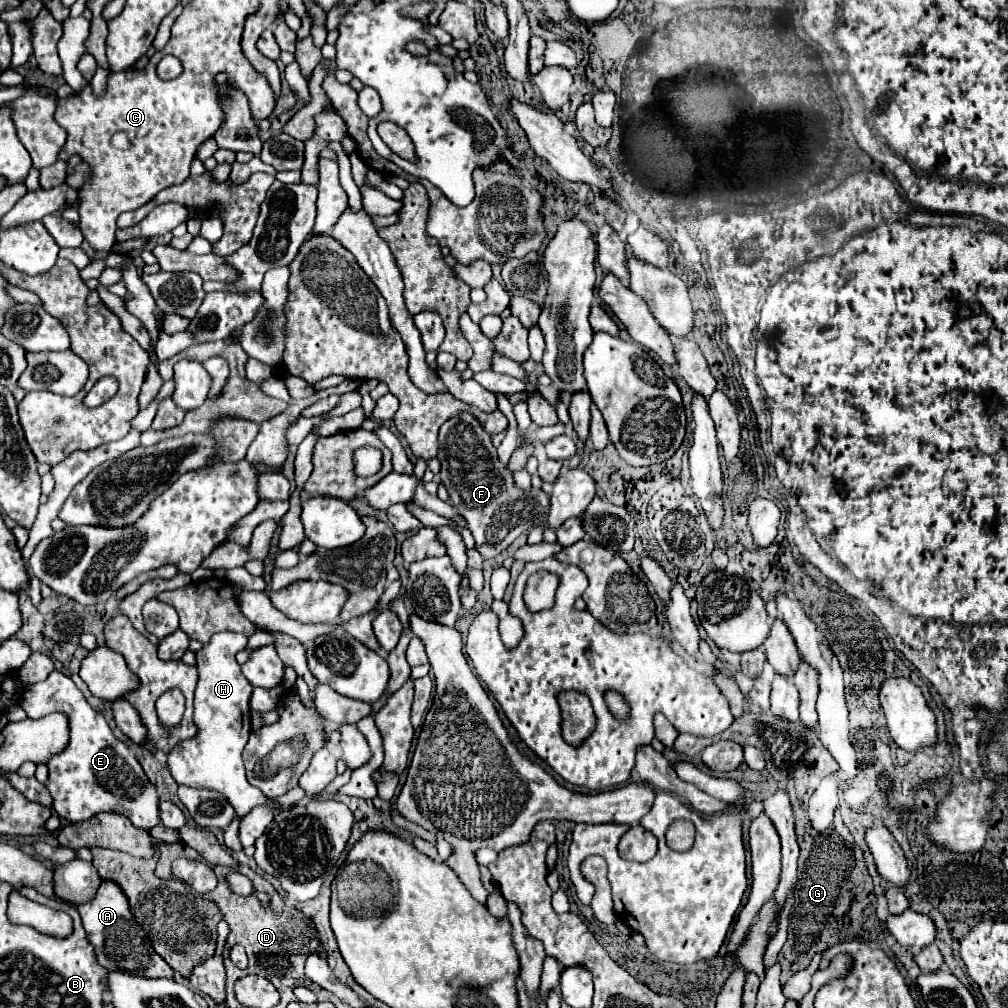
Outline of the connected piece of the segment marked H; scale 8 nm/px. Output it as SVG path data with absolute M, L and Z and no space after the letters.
M218 632L210 638L202 650L196 652L198 660L198 686L194 696L194 724L198 726L198 734L190 740L180 742L168 754L168 768L174 776L176 784L184 784L190 788L208 788L218 790L228 804L242 818L256 806L280 808L280 804L266 798L258 788L248 784L242 764L242 750L252 732L250 720L250 696L252 686L240 672L240 664L236 662L236 654L246 648L248 636L236 632Z

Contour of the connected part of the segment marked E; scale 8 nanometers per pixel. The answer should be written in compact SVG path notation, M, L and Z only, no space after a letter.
M52 672L46 680L32 684L24 690L24 696L20 698L20 706L26 710L28 718L42 718L54 712L64 712L68 716L68 732L70 732L70 740L68 740L68 748L64 748L64 752L60 752L58 756L52 756L52 760L48 760L48 780L46 780L46 790L52 796L52 808L56 810L56 814L68 822L82 822L92 818L98 812L118 812L124 814L132 820L134 826L138 828L146 828L152 830L156 824L160 824L158 818L158 794L156 788L152 786L152 782L146 778L140 762L136 760L134 752L120 742L112 730L108 728L106 720L102 714L98 714L84 698L84 694L78 690L78 686L62 672Z

